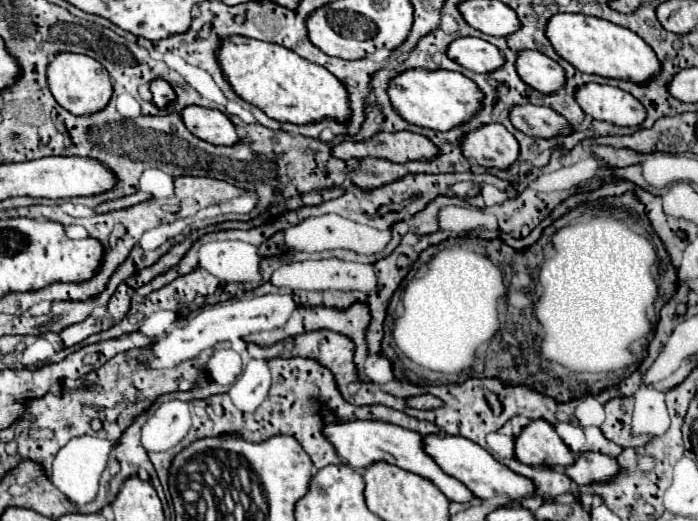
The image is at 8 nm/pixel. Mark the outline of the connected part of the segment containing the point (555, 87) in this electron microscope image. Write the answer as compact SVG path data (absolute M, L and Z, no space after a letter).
M522 49L516 57L520 79L542 93L554 93L564 87L564 69L540 51Z

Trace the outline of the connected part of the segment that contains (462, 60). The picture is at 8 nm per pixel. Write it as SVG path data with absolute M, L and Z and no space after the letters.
M458 37L448 45L446 53L452 61L476 73L494 71L504 63L502 53L492 43L478 37Z

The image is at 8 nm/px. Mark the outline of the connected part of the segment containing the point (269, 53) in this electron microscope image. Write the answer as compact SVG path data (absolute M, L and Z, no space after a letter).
M232 35L220 41L216 57L234 93L276 121L312 123L326 117L338 121L350 117L346 87L322 65L316 65L282 45Z

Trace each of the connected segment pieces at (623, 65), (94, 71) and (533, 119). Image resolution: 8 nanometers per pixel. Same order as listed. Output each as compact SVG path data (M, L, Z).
M556 13L548 19L546 37L552 43L554 51L582 73L644 83L660 71L656 53L644 43L642 37L606 19L588 17L580 13Z
M58 53L48 63L48 85L54 99L74 115L90 115L104 109L112 95L110 75L106 69L96 59L80 53Z
M514 105L510 109L510 121L516 129L532 137L552 137L556 133L570 133L570 125L562 115L542 105Z

